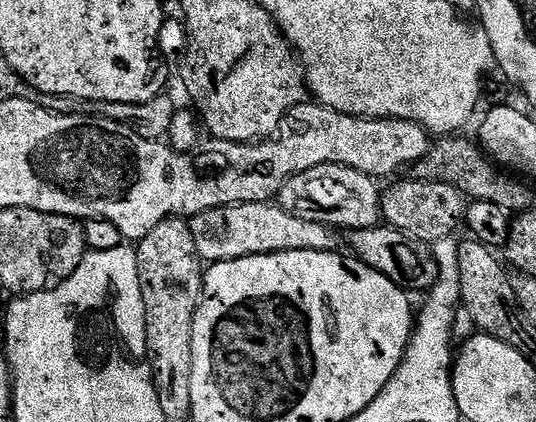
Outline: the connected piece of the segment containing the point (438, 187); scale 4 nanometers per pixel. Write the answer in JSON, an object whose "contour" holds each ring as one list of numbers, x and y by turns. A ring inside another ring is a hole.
{"contour":[[412,179,396,181,392,182,394,185,389,190,386,188,381,194,381,215,384,224,404,233,410,233,415,239,426,243,447,239,458,232,457,228,462,228,467,208,467,198,464,193,460,193,455,187,451,187,447,183,439,183,438,181,414,181]]}

